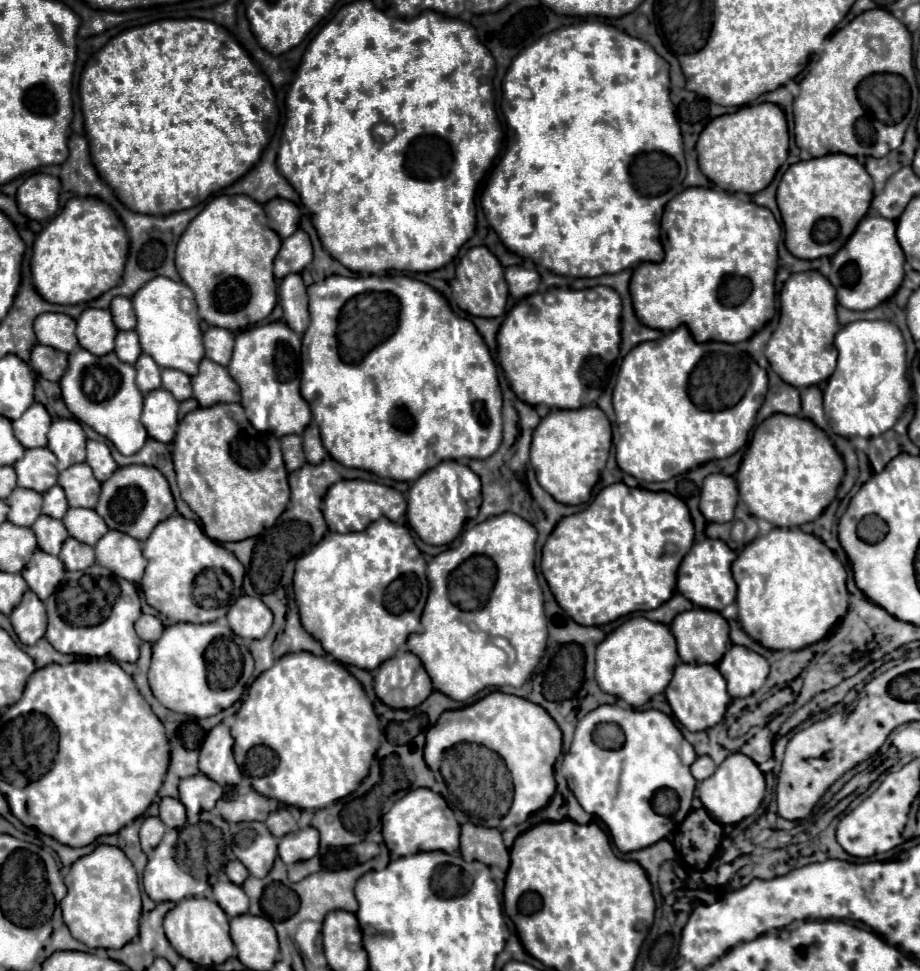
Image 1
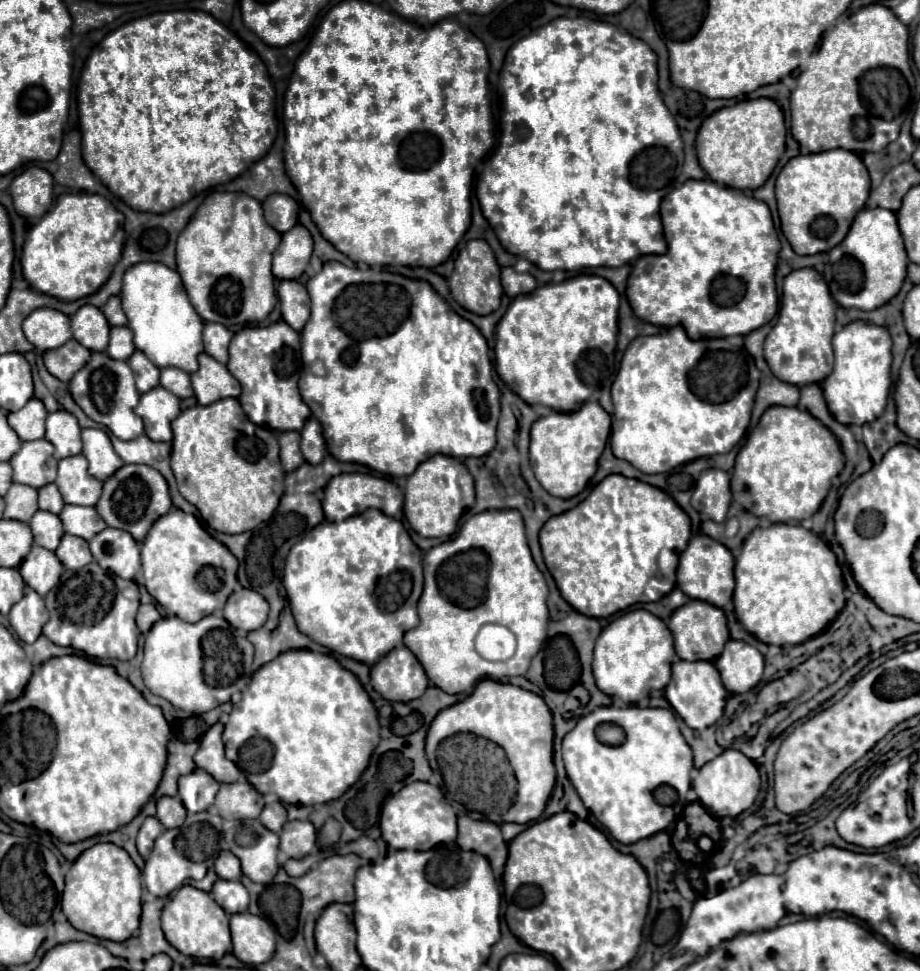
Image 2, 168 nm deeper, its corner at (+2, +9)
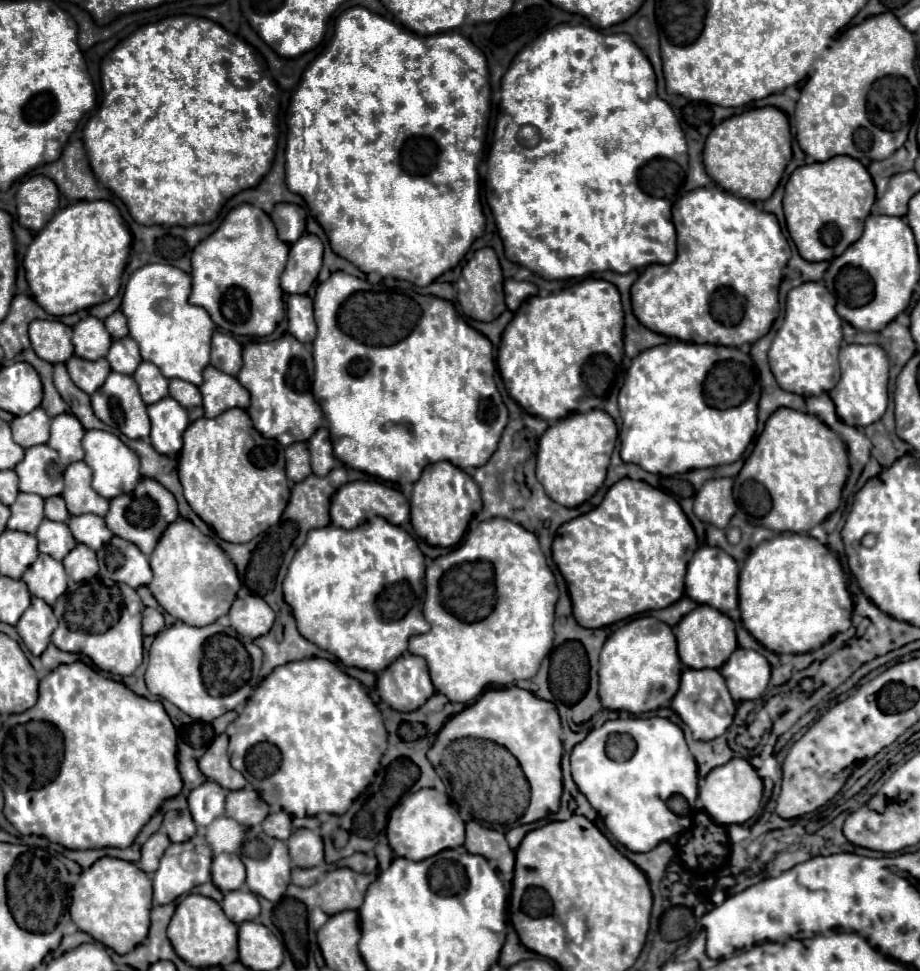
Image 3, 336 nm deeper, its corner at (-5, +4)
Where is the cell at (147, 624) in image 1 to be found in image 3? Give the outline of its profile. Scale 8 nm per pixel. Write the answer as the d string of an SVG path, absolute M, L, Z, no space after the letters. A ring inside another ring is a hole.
M145 608L143 610L143 634L149 636L149 634L157 634L165 628L165 622L163 622L163 614L155 608Z

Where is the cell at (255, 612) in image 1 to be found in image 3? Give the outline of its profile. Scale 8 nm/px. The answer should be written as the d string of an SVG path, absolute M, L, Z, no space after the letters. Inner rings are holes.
M247 596L247 598L237 598L233 602L229 618L231 626L237 630L239 636L259 638L271 630L275 622L275 612L261 596Z

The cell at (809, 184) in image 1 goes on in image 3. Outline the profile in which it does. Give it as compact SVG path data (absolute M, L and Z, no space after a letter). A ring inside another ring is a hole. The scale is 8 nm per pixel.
M835 156L833 160L827 162L815 162L797 168L785 184L783 210L789 236L795 242L801 258L805 258L807 262L821 262L841 256L841 252L845 252L861 236L865 218L869 216L873 202L875 202L873 180L867 168L859 160L853 160L851 156Z

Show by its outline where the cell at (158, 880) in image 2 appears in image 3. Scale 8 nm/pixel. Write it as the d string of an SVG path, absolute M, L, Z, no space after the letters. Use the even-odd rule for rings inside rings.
M187 840L181 844L171 844L165 850L165 856L161 858L161 866L153 876L153 902L155 904L169 904L175 902L179 896L189 894L191 888L203 884L203 866L199 862L209 862L211 866L211 856L213 854L201 854L205 852L205 848L201 844L197 844L195 840Z

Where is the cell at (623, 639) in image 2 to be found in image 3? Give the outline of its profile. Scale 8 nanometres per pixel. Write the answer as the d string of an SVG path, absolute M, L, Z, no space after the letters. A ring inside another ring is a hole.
M651 616L633 618L621 628L617 628L605 642L599 656L599 698L605 710L625 710L629 714L639 716L667 706L677 694L683 665L677 656L677 642L671 628Z

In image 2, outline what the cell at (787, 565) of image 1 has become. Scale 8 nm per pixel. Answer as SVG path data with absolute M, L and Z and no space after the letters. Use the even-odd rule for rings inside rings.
M802 525L756 527L736 557L734 607L738 621L768 645L798 645L826 629L846 603L844 579L832 549Z

